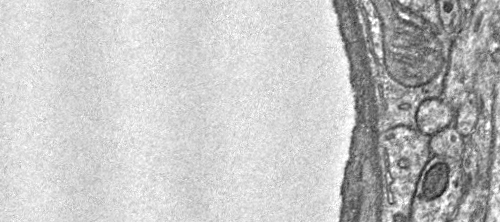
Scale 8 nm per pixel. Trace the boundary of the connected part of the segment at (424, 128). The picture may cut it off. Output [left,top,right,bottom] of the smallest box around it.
[416,99,455,137]

